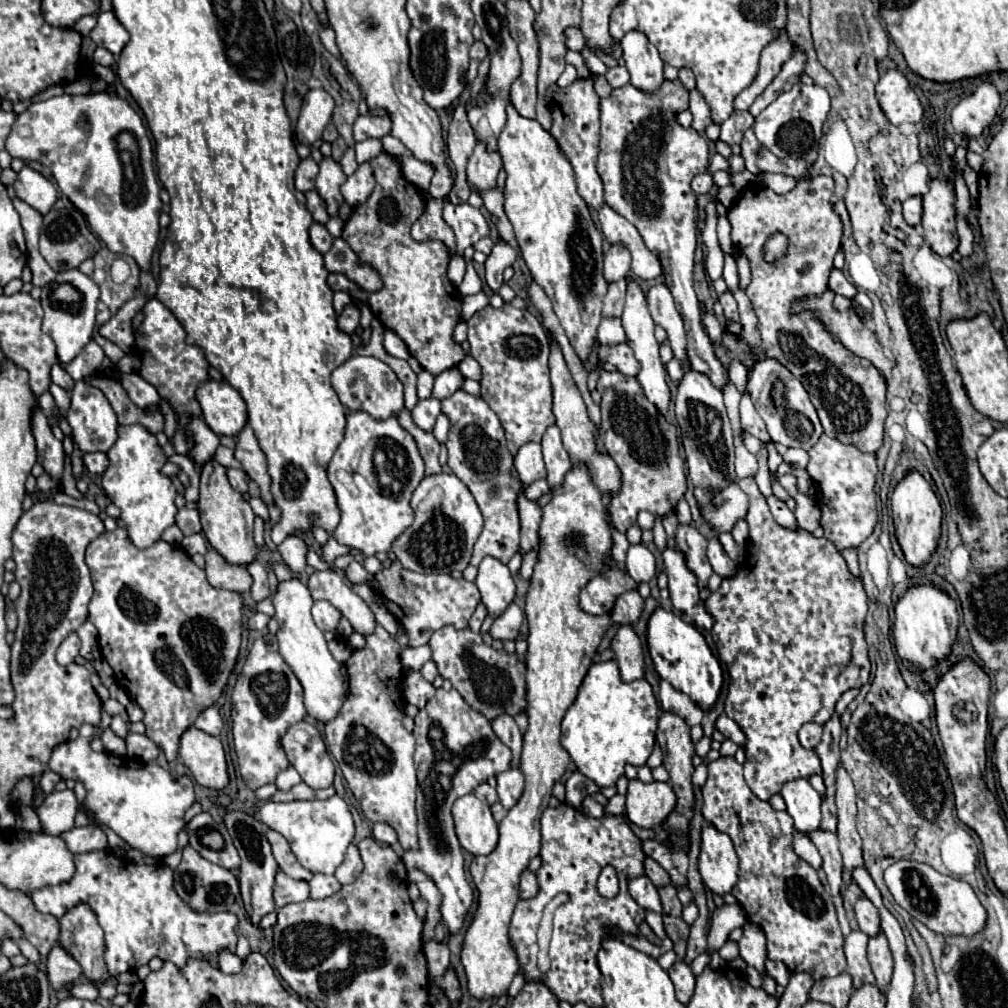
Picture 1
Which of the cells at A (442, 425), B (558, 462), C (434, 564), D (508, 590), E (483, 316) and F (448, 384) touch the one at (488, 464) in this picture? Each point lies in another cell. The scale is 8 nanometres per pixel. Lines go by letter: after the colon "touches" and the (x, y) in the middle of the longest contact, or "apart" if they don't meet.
A: touches (449, 427)
B: apart
C: touches (478, 510)
D: touches (494, 558)
E: touches (507, 446)
F: touches (450, 395)

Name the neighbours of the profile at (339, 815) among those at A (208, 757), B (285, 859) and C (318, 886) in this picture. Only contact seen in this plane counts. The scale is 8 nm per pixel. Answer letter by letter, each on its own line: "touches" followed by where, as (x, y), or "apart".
A: apart
B: touches (290, 849)
C: touches (323, 873)

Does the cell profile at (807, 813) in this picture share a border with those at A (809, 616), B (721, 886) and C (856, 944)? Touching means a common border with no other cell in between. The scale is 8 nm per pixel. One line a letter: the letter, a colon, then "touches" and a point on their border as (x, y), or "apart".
A: touches (791, 780)
B: apart
C: apart

